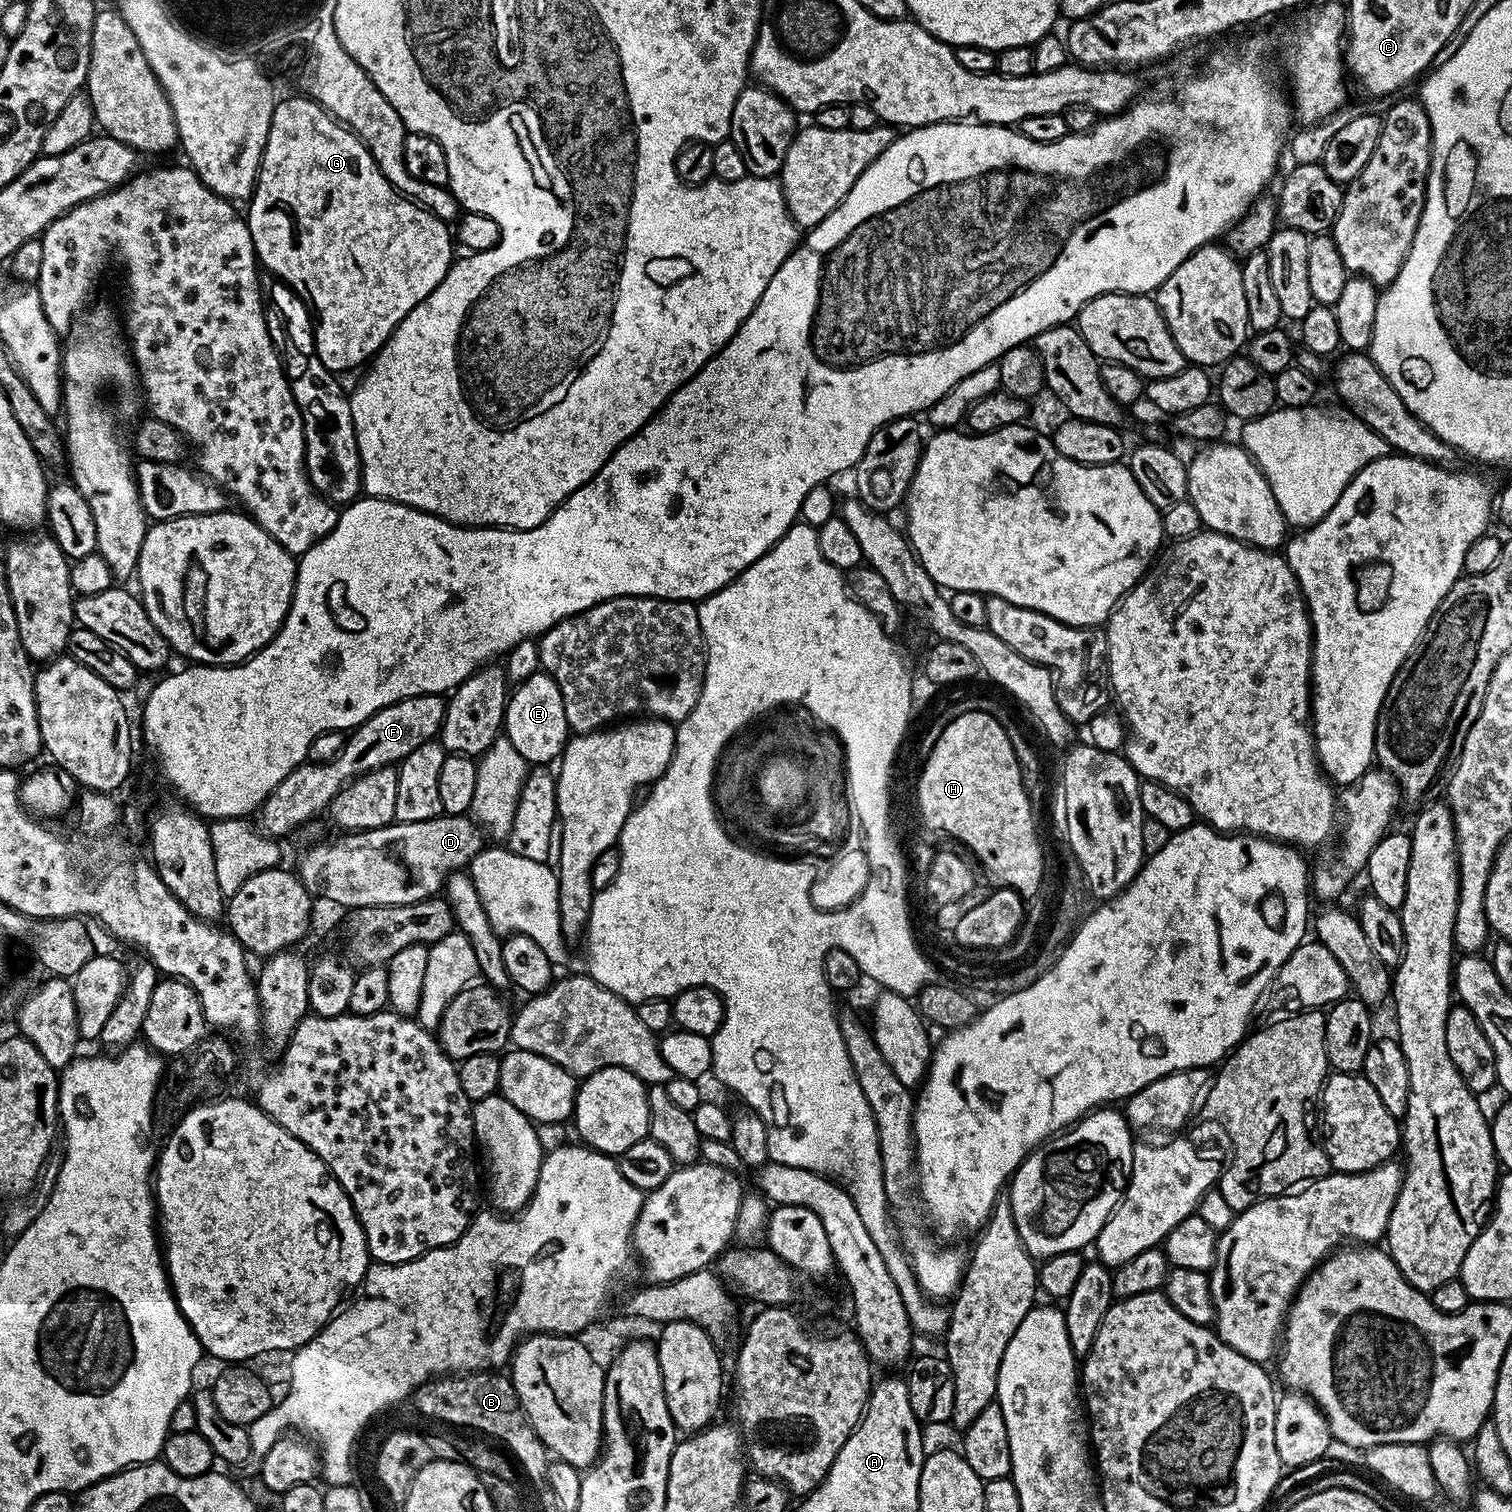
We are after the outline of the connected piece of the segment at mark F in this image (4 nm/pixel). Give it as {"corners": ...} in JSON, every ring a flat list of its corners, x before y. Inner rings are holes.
{"corners":[[443,695,411,696,378,710,366,722,362,722,345,739,344,749,329,764,305,762,291,772,275,790,264,799,258,809,259,827,269,837,281,838,327,809,328,804,346,784,364,772,375,768,399,765,418,746,435,741,444,724,446,700]]}

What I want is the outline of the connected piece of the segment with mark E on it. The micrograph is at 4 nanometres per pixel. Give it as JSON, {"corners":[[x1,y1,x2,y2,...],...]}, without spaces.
{"corners":[[541,670,526,678,526,682,515,685,511,689,508,703,504,705,502,732,529,765,548,766,551,765,551,760,552,763,559,761,564,746,570,739,570,729,558,682,554,682,552,676]]}

